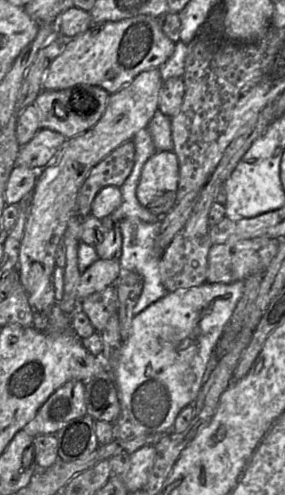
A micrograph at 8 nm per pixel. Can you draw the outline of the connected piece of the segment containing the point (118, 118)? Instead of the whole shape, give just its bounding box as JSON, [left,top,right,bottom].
[18,68,163,296]

